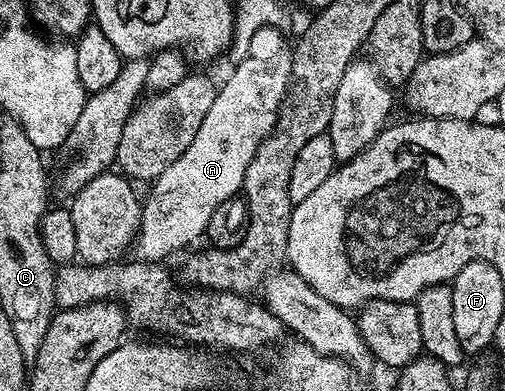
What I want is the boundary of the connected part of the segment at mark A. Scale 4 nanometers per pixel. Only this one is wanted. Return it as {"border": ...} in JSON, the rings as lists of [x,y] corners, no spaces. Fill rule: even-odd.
{"border":[[[263,26],[256,35],[253,36],[249,43],[248,54],[237,63],[234,63],[231,75],[227,78],[227,83],[220,85],[215,91],[215,99],[213,100],[213,108],[209,108],[209,113],[205,115],[205,120],[201,120],[201,128],[197,128],[197,136],[193,136],[193,144],[189,144],[189,148],[185,148],[185,152],[181,152],[181,156],[177,156],[177,160],[173,160],[173,164],[169,164],[169,168],[165,168],[165,172],[161,172],[159,178],[154,179],[153,185],[150,187],[151,195],[145,198],[142,203],[143,215],[141,216],[141,224],[139,225],[138,235],[133,243],[133,254],[136,259],[144,262],[162,263],[163,258],[167,258],[170,254],[178,252],[182,246],[187,246],[190,242],[195,242],[198,238],[202,239],[207,232],[209,224],[209,216],[213,216],[213,212],[217,212],[220,204],[225,204],[225,200],[236,197],[243,189],[243,181],[245,180],[245,168],[249,168],[249,160],[253,160],[253,156],[257,152],[257,148],[261,143],[271,135],[275,125],[279,122],[279,109],[283,107],[283,100],[287,96],[287,87],[291,85],[291,52],[293,49],[292,43],[286,42],[283,39],[282,29],[274,26]]]}

